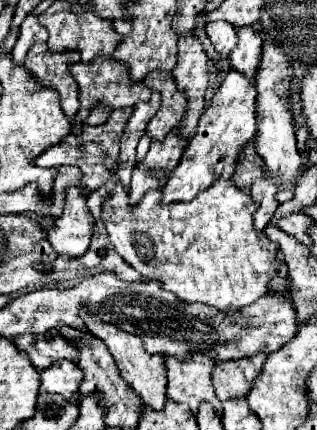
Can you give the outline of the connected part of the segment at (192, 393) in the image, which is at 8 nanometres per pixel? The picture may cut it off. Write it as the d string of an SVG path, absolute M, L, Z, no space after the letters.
M188 356L188 360L166 360L166 368L170 400L188 404L192 412L196 412L202 402L208 402L222 414L222 402L212 388L214 360L208 360L208 356Z

